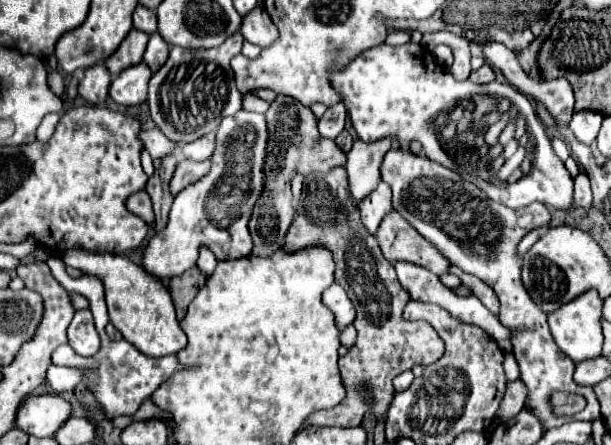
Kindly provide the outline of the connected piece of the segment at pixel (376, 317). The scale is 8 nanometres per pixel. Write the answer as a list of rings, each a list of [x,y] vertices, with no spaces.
[[[333,169],[327,175],[315,175],[303,181],[301,201],[297,205],[295,219],[285,237],[285,253],[295,253],[307,247],[325,247],[333,253],[335,261],[335,283],[339,283],[357,309],[355,329],[357,341],[345,357],[339,357],[339,371],[347,387],[347,397],[333,409],[317,411],[307,417],[301,429],[319,425],[319,421],[331,421],[327,425],[337,427],[359,427],[369,405],[359,397],[359,383],[369,383],[375,407],[373,415],[385,415],[389,401],[393,399],[393,377],[409,371],[413,365],[431,365],[443,355],[443,341],[431,329],[429,323],[411,323],[403,319],[403,307],[411,299],[401,287],[395,275],[395,267],[383,257],[377,239],[365,229],[359,219],[359,209],[349,195],[349,181],[345,169]]]

